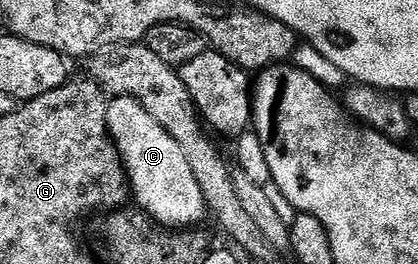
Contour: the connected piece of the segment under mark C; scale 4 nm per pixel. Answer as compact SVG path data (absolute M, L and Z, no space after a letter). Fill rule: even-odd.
M112 97L107 104L107 129L119 150L119 157L123 159L129 190L138 209L159 225L172 228L195 228L202 223L199 221L203 217L208 217L209 209L201 184L197 184L193 177L193 168L189 168L181 144L177 144L177 140L173 140L173 136L169 136L169 132L145 112L141 103L134 98Z

